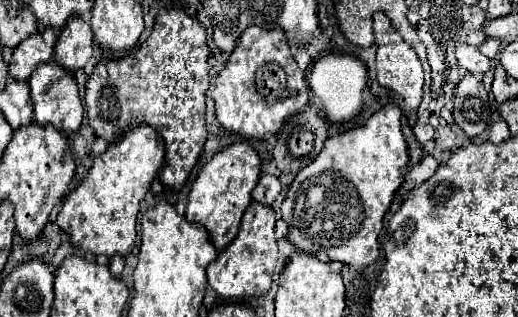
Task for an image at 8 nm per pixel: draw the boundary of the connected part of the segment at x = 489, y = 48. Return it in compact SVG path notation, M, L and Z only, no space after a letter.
M487 39L485 43L481 43L479 45L479 51L483 53L483 55L487 55L489 59L493 59L497 53L499 53L499 39Z

